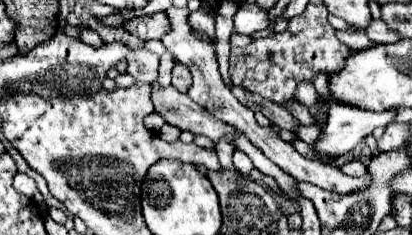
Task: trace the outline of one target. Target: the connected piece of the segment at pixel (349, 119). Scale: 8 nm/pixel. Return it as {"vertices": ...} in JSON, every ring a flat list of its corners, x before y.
{"vertices":[[320,73,316,79,314,79,314,87,316,91,326,99,328,103,328,125,326,129,322,131,322,137,318,139,318,143,314,145,314,149,320,153,320,155,328,155,332,159,352,151,362,139,366,139,376,127,386,127,390,123,396,121,396,109,388,109,388,111,382,111,382,113,374,113,374,111,368,111,368,109,358,109,354,105,340,105,340,101,334,101,334,97,330,97,330,91,328,87,324,85,324,75]]}

